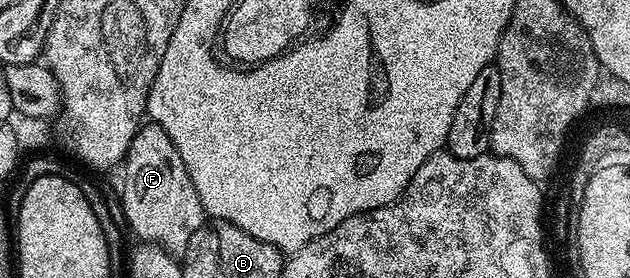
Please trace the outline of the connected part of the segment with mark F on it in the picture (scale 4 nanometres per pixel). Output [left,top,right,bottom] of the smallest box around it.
[120,123,206,255]

